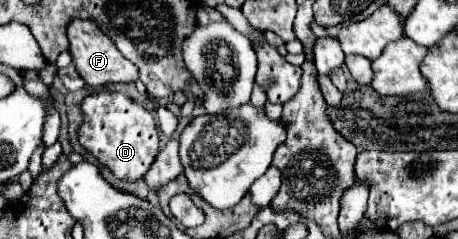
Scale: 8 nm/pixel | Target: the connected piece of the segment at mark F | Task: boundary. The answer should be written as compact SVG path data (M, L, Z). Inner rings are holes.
M74 19L68 25L68 51L72 55L72 63L76 65L78 73L90 87L102 87L106 83L132 83L138 81L138 67L128 61L116 45L112 45L112 39L100 31L100 27L94 21L84 21L84 19Z

